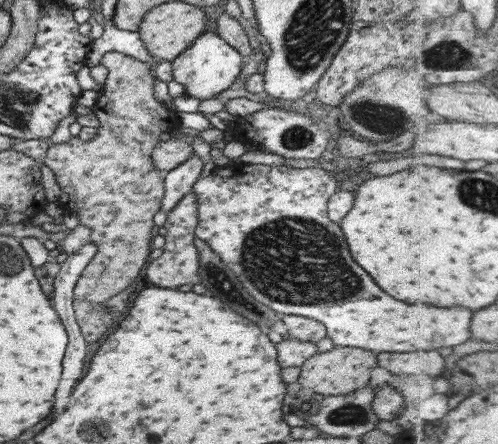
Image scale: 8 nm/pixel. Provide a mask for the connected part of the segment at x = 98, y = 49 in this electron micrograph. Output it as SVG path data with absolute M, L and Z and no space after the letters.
M109 19L102 20L102 33L94 37L94 41L91 42L84 64L89 68L99 64L100 58L105 52L120 52L144 63L149 63L154 76L155 67L151 66L151 64L158 60L147 52L139 35L135 30L126 31L125 29L119 30L115 28L115 25Z

